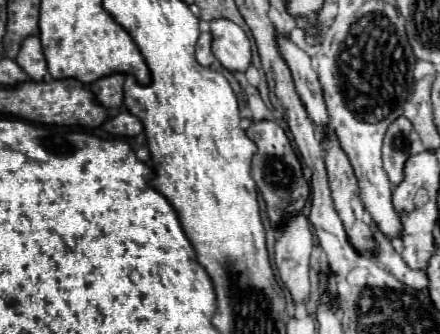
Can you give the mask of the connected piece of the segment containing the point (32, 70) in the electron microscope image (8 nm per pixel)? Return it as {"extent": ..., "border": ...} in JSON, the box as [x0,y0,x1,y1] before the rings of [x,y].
{"extent":[16,35,46,81],"border":[[[30,35],[22,41],[20,53],[16,57],[18,65],[22,65],[22,69],[28,73],[30,79],[34,81],[42,81],[46,75],[46,59],[40,47],[40,39],[38,35]]]}

